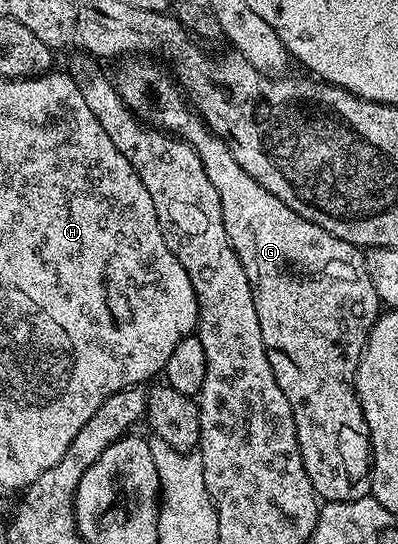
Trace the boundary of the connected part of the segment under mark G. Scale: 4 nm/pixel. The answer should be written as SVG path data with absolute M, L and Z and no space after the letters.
M127 57L120 63L123 64L120 65L119 72L113 75L113 82L116 91L123 98L125 106L135 112L140 120L184 139L201 157L201 161L205 165L205 173L213 181L213 187L217 189L217 193L221 197L221 213L223 214L225 233L229 237L231 248L237 253L237 257L241 261L241 269L245 269L245 277L249 279L249 289L253 293L253 309L257 309L257 322L261 324L263 348L269 357L273 377L277 377L277 385L281 385L281 393L285 393L285 401L289 401L289 409L293 409L293 425L297 425L297 441L301 449L301 461L305 465L305 473L309 473L309 481L313 485L316 496L329 503L344 503L345 501L368 498L371 495L371 468L373 466L371 434L369 433L369 425L365 421L365 413L359 404L359 395L355 392L355 374L357 373L357 365L361 361L361 353L365 349L365 341L369 337L376 319L381 314L381 304L377 297L377 289L373 289L373 277L369 277L366 254L349 241L341 241L341 237L333 237L333 233L321 229L321 225L313 225L313 221L293 213L293 209L289 209L289 205L285 205L285 201L277 201L277 197L273 197L273 193L269 193L269 189L265 189L257 181L253 181L253 177L249 177L249 173L245 173L245 169L241 169L241 165L237 165L229 147L207 128L207 124L203 122L199 112L191 106L187 96L184 95L183 89L179 86L175 76L162 62L152 61L147 57Z

